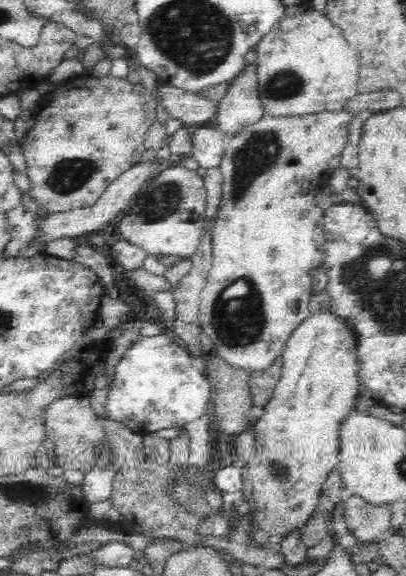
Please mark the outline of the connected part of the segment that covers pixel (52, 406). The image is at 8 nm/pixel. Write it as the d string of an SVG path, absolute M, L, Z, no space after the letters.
M88 393L65 394L51 400L44 408L46 438L55 444L53 457L61 455L61 461L70 461L70 466L81 471L87 466L93 466L93 446L101 436L104 437L101 424L89 402L91 399Z

